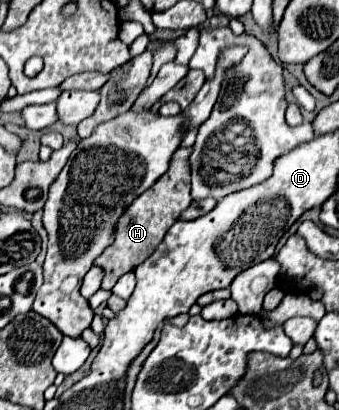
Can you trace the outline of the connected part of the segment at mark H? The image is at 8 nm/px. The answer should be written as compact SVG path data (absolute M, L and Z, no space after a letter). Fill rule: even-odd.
M179 148L173 154L169 170L161 176L161 180L157 180L157 184L149 188L149 192L143 192L137 200L133 200L133 204L125 208L121 220L117 220L117 232L115 232L113 244L109 244L109 248L105 248L105 252L93 262L93 266L103 268L105 272L101 282L103 290L111 290L119 276L135 270L149 256L149 252L153 252L159 246L159 242L165 236L165 230L173 226L179 220L181 212L187 210L189 204L193 202L191 188L189 188L189 152L191 150L193 148Z

